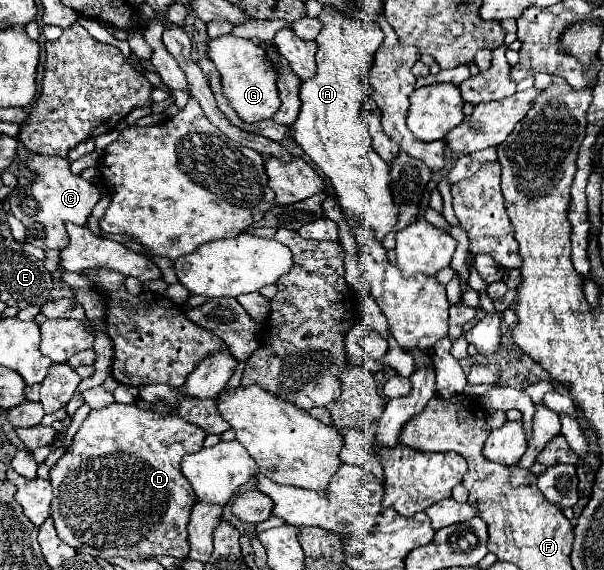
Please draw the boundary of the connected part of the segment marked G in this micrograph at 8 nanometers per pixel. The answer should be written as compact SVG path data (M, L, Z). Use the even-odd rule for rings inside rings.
M234 34L218 36L208 42L208 56L220 72L224 94L242 122L254 124L260 120L268 120L278 112L280 98L276 88L276 70L260 44Z

